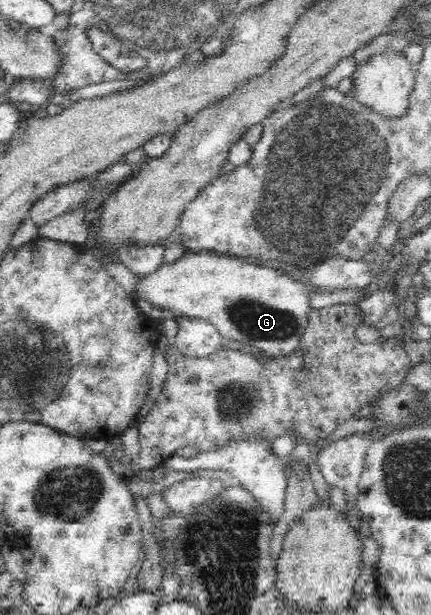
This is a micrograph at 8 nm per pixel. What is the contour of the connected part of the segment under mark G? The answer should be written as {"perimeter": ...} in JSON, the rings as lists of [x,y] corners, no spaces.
{"perimeter":[[[209,250],[190,253],[186,251],[180,259],[163,262],[156,271],[148,275],[136,276],[138,295],[144,297],[153,307],[161,308],[167,314],[176,317],[182,315],[209,321],[219,329],[224,339],[250,343],[273,357],[293,354],[309,325],[310,288],[298,280],[294,281],[290,272],[280,266],[258,265],[252,263],[251,259],[230,253]]]}

